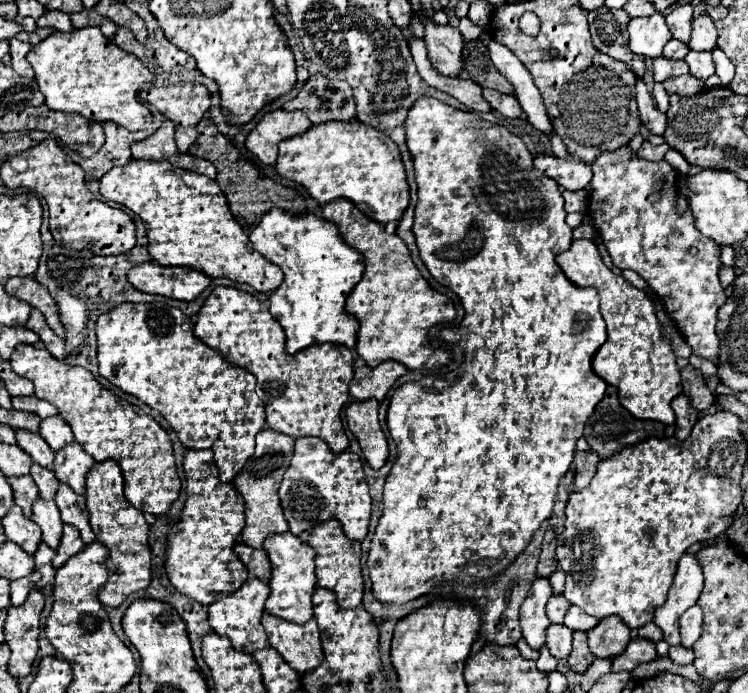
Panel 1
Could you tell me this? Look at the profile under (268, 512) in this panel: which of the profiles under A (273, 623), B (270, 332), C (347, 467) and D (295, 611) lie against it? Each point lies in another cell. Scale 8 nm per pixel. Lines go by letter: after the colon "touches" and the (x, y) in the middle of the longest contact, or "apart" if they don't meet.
A: apart
B: touches (280, 432)
C: touches (279, 486)
D: touches (273, 533)

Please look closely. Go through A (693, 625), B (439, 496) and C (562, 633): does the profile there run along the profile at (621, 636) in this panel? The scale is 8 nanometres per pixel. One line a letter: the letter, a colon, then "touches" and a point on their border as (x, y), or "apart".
A: apart
B: apart
C: apart

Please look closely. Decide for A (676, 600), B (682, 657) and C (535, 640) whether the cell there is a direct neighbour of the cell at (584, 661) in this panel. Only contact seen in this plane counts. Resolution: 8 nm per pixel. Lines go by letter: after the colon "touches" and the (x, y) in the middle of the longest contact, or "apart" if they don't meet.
A: apart
B: apart
C: apart

